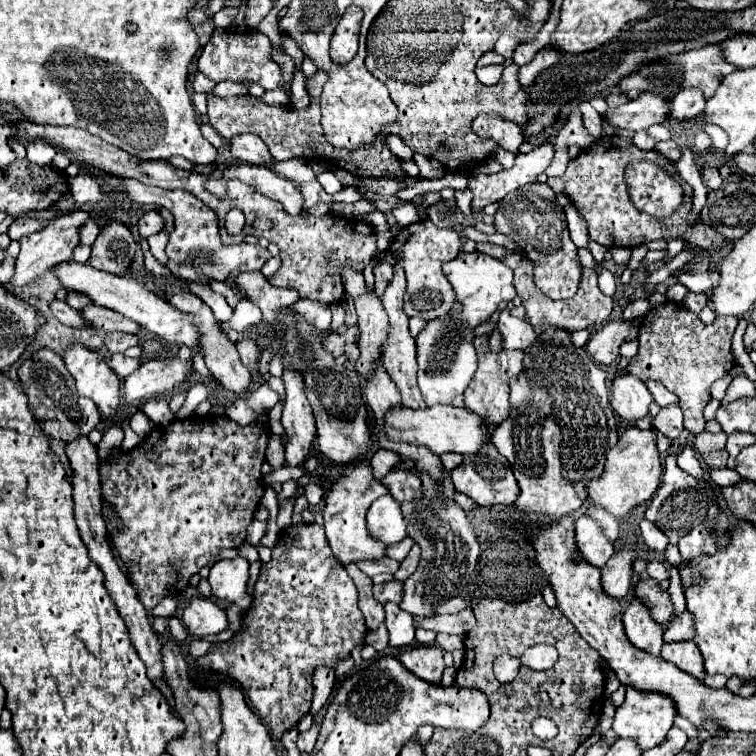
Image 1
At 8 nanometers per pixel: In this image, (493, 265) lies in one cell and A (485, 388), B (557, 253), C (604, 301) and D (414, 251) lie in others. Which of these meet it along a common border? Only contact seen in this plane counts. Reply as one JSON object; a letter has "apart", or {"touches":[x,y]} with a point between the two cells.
{"A":{"touches":[476,355]},"B":"apart","C":{"touches":[502,263]},"D":{"touches":[446,277]}}

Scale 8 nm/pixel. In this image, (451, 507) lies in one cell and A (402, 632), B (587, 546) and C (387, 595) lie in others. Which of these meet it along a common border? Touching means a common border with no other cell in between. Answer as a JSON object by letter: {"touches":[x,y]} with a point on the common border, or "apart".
{"A":{"touches":[405,611]},"B":"apart","C":{"touches":[401,593]}}

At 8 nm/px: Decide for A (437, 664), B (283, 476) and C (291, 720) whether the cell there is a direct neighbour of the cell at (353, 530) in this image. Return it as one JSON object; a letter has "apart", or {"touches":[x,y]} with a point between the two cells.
{"A":"apart","B":"apart","C":{"touches":[330,547]}}

